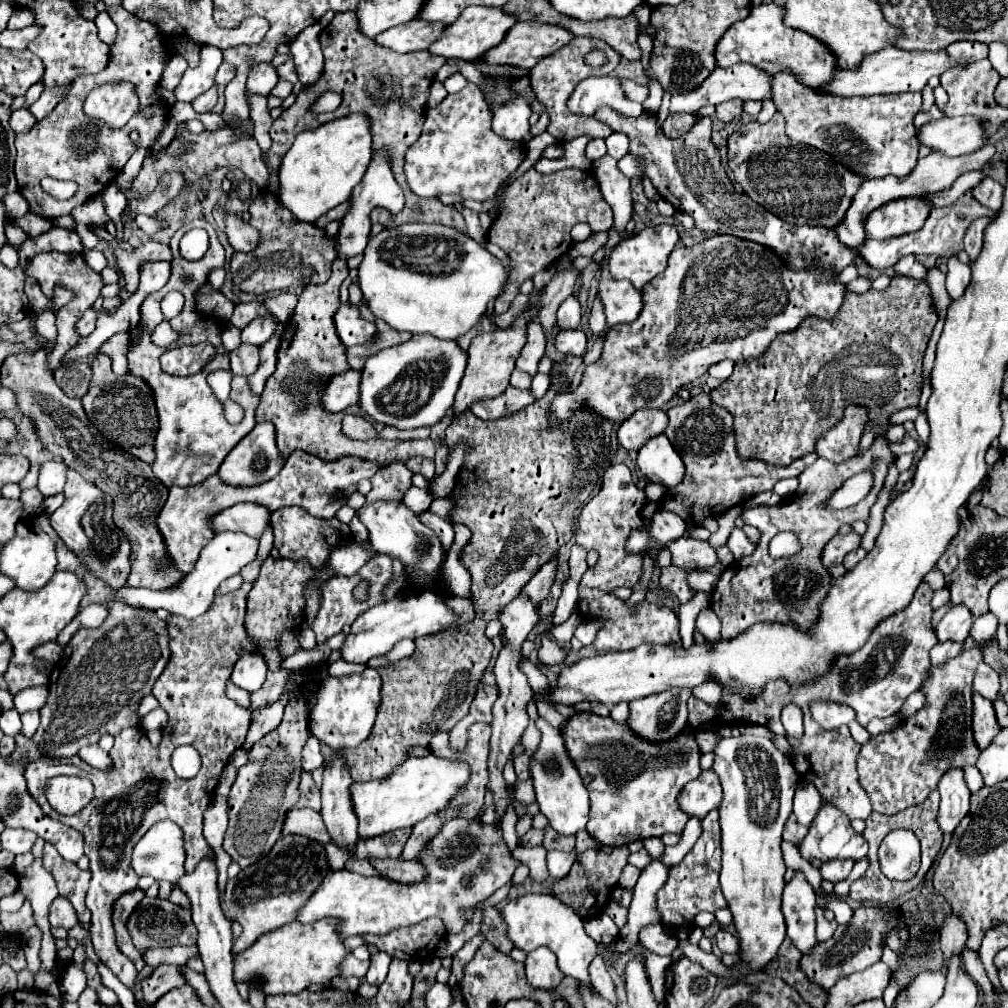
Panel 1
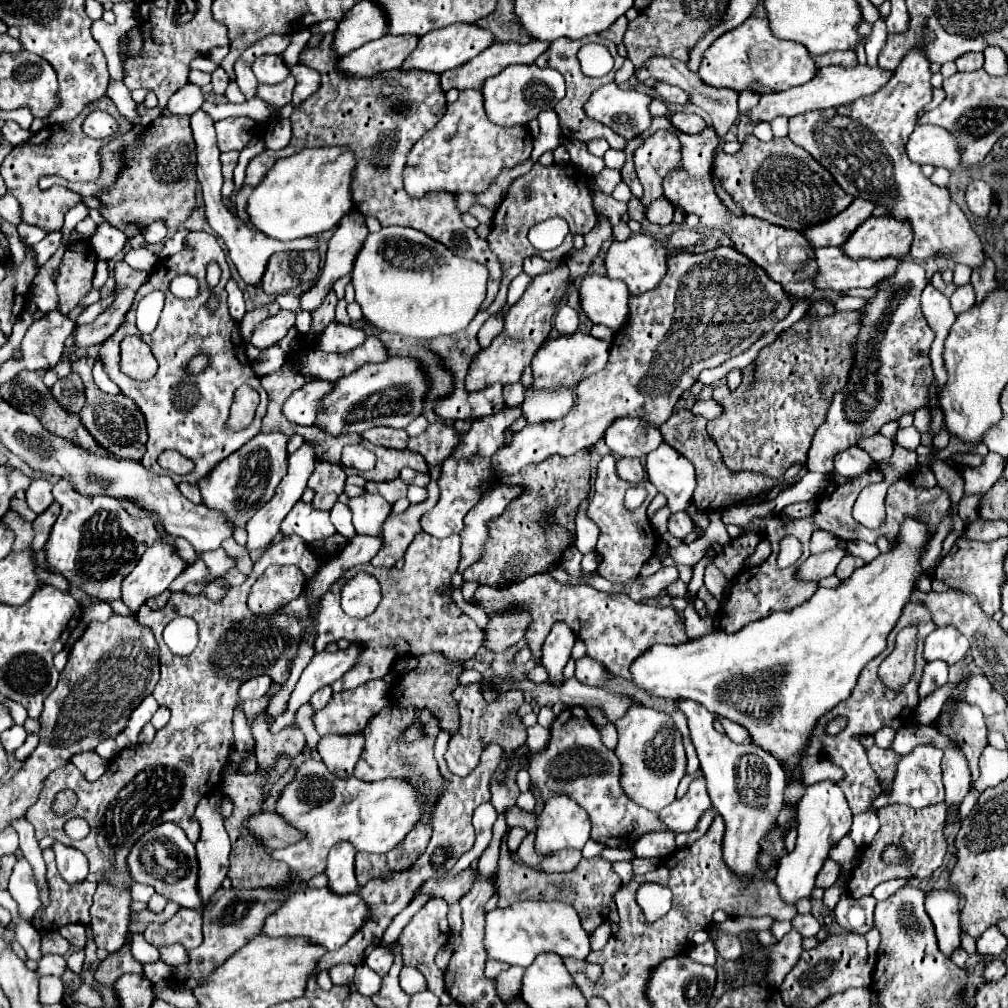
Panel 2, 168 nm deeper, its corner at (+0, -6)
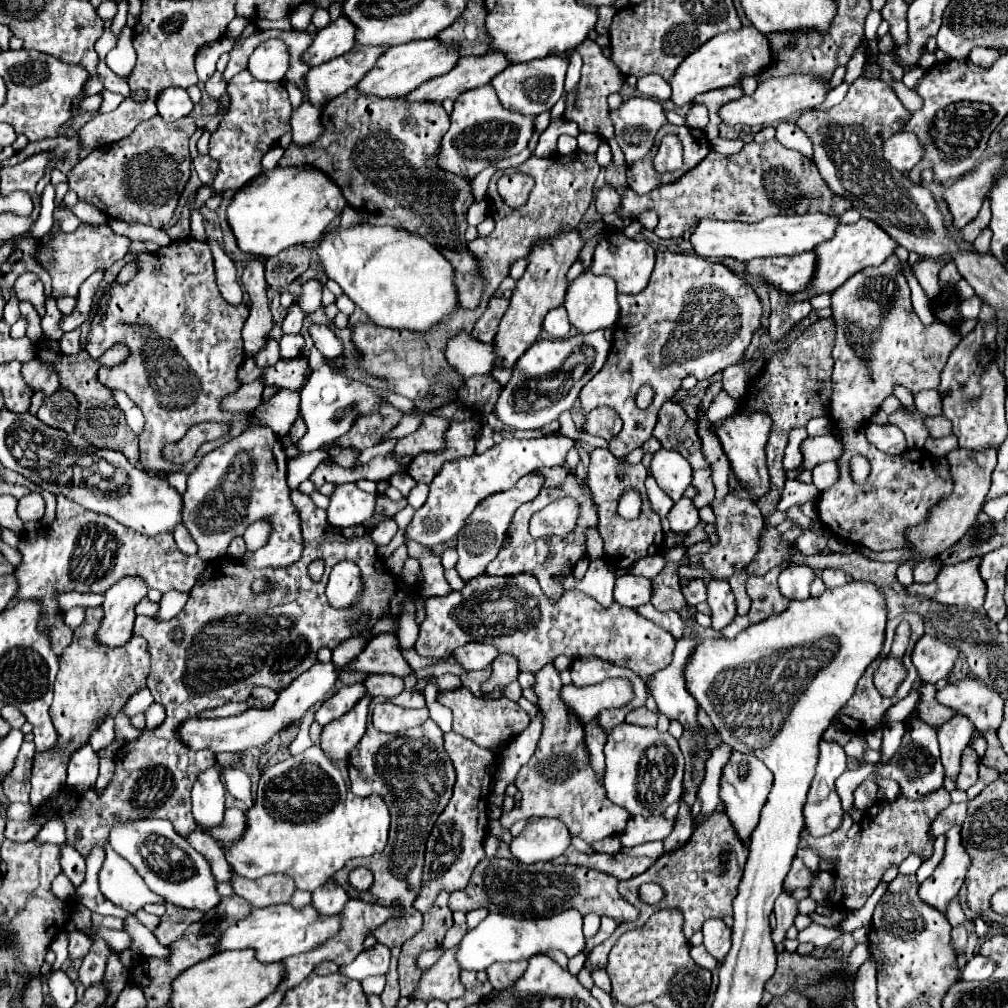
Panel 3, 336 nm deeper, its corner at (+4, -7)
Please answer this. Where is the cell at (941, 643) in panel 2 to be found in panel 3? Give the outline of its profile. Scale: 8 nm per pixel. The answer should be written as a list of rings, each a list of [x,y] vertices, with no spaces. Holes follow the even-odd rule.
[[[923,636],[913,652],[911,652],[911,662],[919,672],[919,678],[923,682],[931,682],[935,684],[939,678],[945,678],[953,666],[955,666],[955,658],[957,658],[959,650],[951,648],[943,642],[939,642],[937,638],[931,636]]]

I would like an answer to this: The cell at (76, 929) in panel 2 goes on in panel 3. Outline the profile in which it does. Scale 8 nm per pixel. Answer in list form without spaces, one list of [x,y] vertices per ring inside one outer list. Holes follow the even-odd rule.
[[[69,932],[69,958],[77,960],[77,958],[85,958],[89,954],[91,948],[91,938],[85,936],[83,932]]]

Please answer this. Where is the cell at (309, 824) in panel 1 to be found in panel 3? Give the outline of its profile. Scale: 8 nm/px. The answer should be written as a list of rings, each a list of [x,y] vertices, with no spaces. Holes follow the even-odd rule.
[[[225,808],[223,822],[215,826],[215,830],[205,830],[215,840],[221,842],[235,842],[245,830],[245,812],[239,808]]]

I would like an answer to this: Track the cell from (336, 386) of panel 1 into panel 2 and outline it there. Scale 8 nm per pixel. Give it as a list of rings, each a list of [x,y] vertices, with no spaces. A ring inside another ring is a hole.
[[[311,381],[297,389],[283,405],[283,413],[289,421],[297,425],[313,425],[319,413],[319,401],[323,401],[323,393],[331,391],[331,381]]]

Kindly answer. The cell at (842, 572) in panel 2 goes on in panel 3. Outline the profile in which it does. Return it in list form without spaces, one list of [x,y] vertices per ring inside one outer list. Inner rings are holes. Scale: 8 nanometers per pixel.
[[[833,568],[823,570],[823,572],[821,572],[821,578],[823,578],[823,584],[825,584],[829,590],[853,582],[851,574],[847,574],[847,572],[843,572],[843,570],[833,570]]]

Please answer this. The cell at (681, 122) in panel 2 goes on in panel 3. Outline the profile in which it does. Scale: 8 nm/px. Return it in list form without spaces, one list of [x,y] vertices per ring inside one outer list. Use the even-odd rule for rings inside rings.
[[[691,104],[689,112],[687,112],[687,126],[689,128],[705,128],[709,122],[709,114],[707,114],[707,106],[703,104]]]

